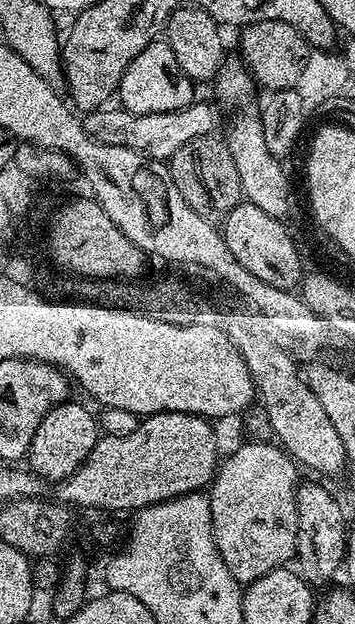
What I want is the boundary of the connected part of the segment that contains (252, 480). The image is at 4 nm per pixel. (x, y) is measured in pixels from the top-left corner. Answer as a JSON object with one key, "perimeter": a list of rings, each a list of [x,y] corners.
{"perimeter":[[[242,441],[242,446],[218,465],[213,475],[207,497],[211,504],[211,524],[213,539],[227,564],[227,572],[235,576],[238,584],[248,584],[267,576],[267,572],[282,569],[294,561],[297,552],[297,513],[295,512],[295,492],[299,485],[298,463],[294,462],[280,445],[268,442]]]}

